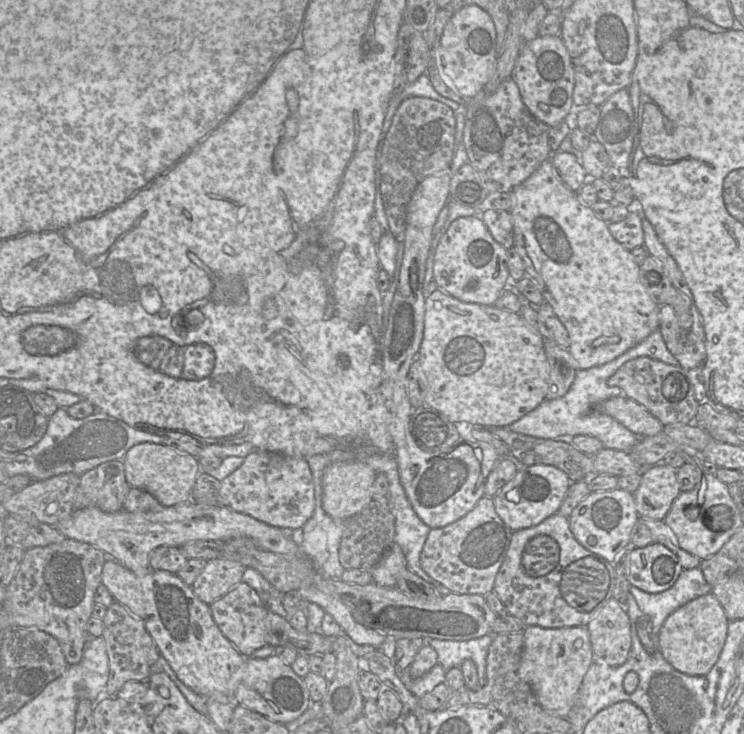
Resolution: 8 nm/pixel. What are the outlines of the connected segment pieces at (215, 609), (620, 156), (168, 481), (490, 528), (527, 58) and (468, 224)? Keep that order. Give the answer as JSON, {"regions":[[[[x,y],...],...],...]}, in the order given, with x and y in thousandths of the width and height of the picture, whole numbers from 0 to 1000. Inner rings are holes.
{"regions":[[[[323,793],[306,808],[289,817],[282,824],[284,837],[297,862],[329,895],[359,876],[360,830],[349,809],[333,796]]],[[[844,121],[824,128],[806,146],[806,161],[797,187],[813,202],[821,226],[845,241],[844,217],[851,198],[853,157]]],[[[188,604],[179,608],[163,625],[168,650],[175,663],[194,668],[207,676],[220,691],[254,684],[265,647],[270,643],[266,625],[255,619],[243,619],[231,609],[208,604]]],[[[648,677],[644,680],[644,683],[640,685],[640,688],[636,691],[633,696],[630,696],[626,702],[620,704],[618,707],[613,708],[612,711],[597,717],[591,719],[582,719],[578,721],[575,730],[571,736],[571,740],[569,743],[566,755],[565,755],[565,770],[566,774],[582,789],[589,792],[591,796],[598,798],[601,802],[603,802],[608,808],[613,809],[642,809],[642,811],[652,811],[657,807],[663,805],[664,792],[667,782],[675,770],[677,760],[680,757],[681,749],[684,747],[687,730],[690,723],[680,717],[676,710],[671,706],[668,702],[664,685],[661,677]]],[[[753,49],[722,50],[702,64],[687,106],[695,114],[711,153],[738,173],[758,166],[767,153],[773,117],[766,75]]],[[[637,294],[610,300],[591,324],[582,349],[587,394],[628,413],[663,416],[684,391],[681,341],[660,320],[648,298]]]]}

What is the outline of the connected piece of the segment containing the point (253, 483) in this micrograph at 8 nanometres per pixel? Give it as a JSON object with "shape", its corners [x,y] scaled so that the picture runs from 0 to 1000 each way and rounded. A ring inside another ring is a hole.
{"shape":[[[340,613],[321,638],[296,657],[294,688],[368,718],[406,719],[422,698],[422,657],[409,624]]]}

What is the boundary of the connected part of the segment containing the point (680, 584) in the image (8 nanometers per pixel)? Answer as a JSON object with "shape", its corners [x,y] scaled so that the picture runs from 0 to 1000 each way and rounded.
{"shape":[[[940,772],[919,775],[906,797],[888,808],[871,808],[847,798],[847,808],[853,815],[862,832],[876,847],[876,861],[884,864],[897,843],[915,826],[954,808],[957,800],[948,790]]]}

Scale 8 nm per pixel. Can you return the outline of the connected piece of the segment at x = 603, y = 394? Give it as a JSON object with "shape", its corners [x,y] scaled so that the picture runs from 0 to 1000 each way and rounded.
{"shape":[[[880,450],[863,466],[825,490],[806,499],[778,504],[770,523],[758,540],[743,545],[733,544],[718,559],[681,583],[692,590],[727,598],[766,598],[774,593],[796,594],[806,599],[815,612],[845,616],[867,594],[849,590],[817,565],[798,561],[797,554],[816,544],[839,538],[833,529],[819,526],[816,519],[836,497],[858,486],[870,486],[903,499],[913,499],[911,490],[898,477],[887,451]]]}

